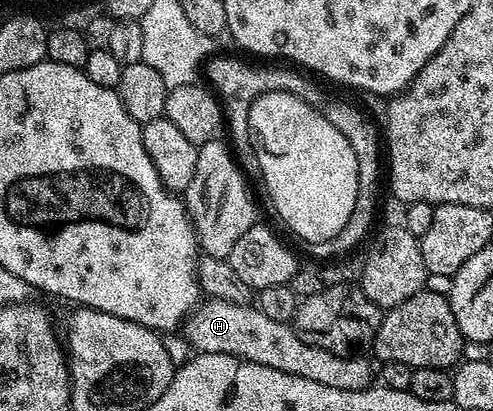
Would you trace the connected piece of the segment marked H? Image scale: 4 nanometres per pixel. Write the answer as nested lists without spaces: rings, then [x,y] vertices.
[[[211,298],[205,299],[193,308],[188,319],[184,321],[183,332],[185,338],[196,347],[197,353],[230,354],[240,360],[249,360],[255,364],[270,366],[274,370],[282,370],[286,374],[298,374],[298,378],[310,378],[310,382],[322,382],[322,386],[334,386],[334,390],[366,390],[374,384],[374,364],[367,355],[335,356],[330,350],[322,350],[306,342],[301,336],[297,336],[292,324],[274,322],[274,318],[266,318],[266,314],[262,314],[259,308],[248,302],[235,304]]]

